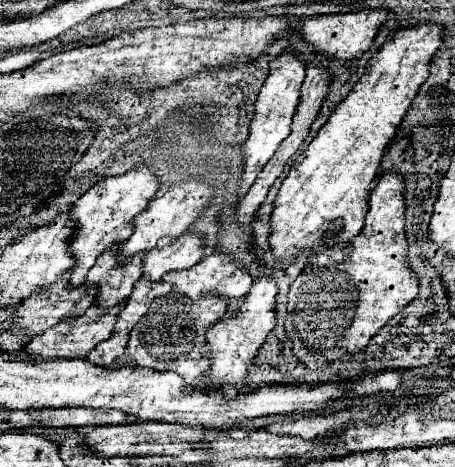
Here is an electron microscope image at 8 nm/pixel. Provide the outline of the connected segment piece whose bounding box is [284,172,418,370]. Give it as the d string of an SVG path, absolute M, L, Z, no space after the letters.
M386 172L370 194L364 228L350 242L346 260L334 262L328 256L312 256L290 286L284 328L292 342L292 354L308 370L360 354L372 336L416 298L418 278L406 264L406 252L404 180Z

